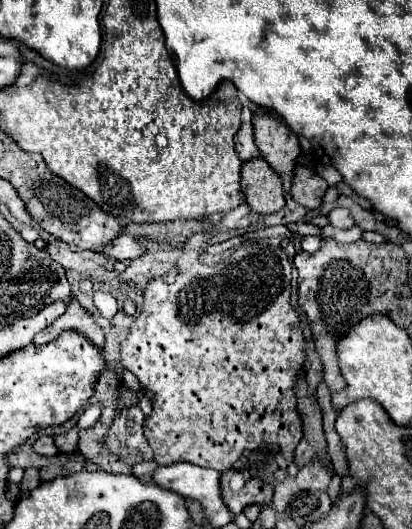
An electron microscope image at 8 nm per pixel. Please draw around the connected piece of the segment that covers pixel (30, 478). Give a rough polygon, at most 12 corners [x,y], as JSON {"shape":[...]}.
{"shape":[[25,469],[19,491],[29,493],[39,485],[39,471]]}

